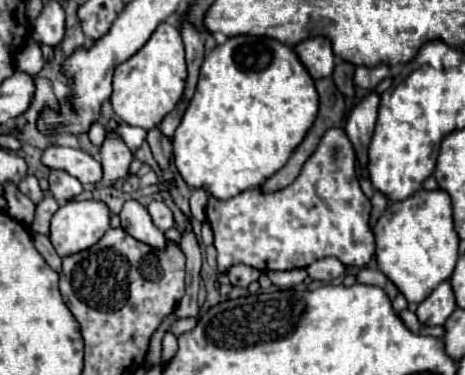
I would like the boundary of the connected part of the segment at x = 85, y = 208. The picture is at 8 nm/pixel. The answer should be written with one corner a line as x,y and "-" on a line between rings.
69,201
51,219
51,243
59,257
93,247
109,229
109,209
101,201

